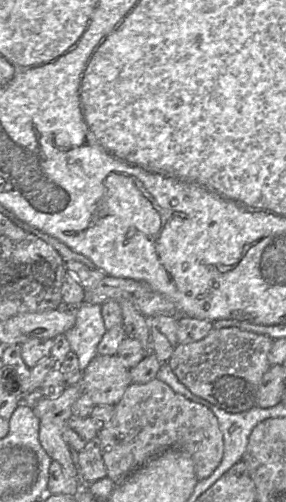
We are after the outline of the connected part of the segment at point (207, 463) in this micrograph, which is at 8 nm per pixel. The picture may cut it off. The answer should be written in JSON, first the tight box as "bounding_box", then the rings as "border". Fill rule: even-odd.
{"bounding_box":[97,378,223,484],"border":[[[157,378],[145,383],[131,383],[115,405],[111,420],[97,437],[106,468],[106,477],[120,484],[149,459],[167,451],[179,450],[190,455],[197,480],[211,475],[223,456],[223,437],[214,414],[174,392]]]}

